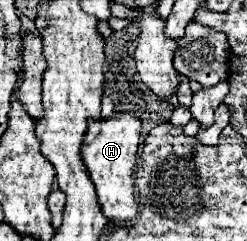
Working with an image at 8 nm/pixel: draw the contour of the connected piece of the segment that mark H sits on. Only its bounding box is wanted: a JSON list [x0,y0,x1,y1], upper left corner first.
[82,112,140,224]

